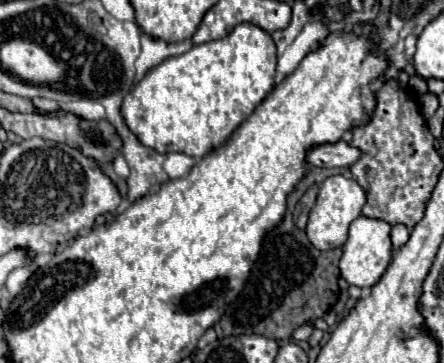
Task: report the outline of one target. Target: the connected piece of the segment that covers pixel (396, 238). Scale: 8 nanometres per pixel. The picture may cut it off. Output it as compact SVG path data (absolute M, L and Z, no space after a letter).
M396 224L392 226L392 244L394 244L394 250L400 250L406 242L408 242L408 236L410 236L410 230L404 228L404 224Z

